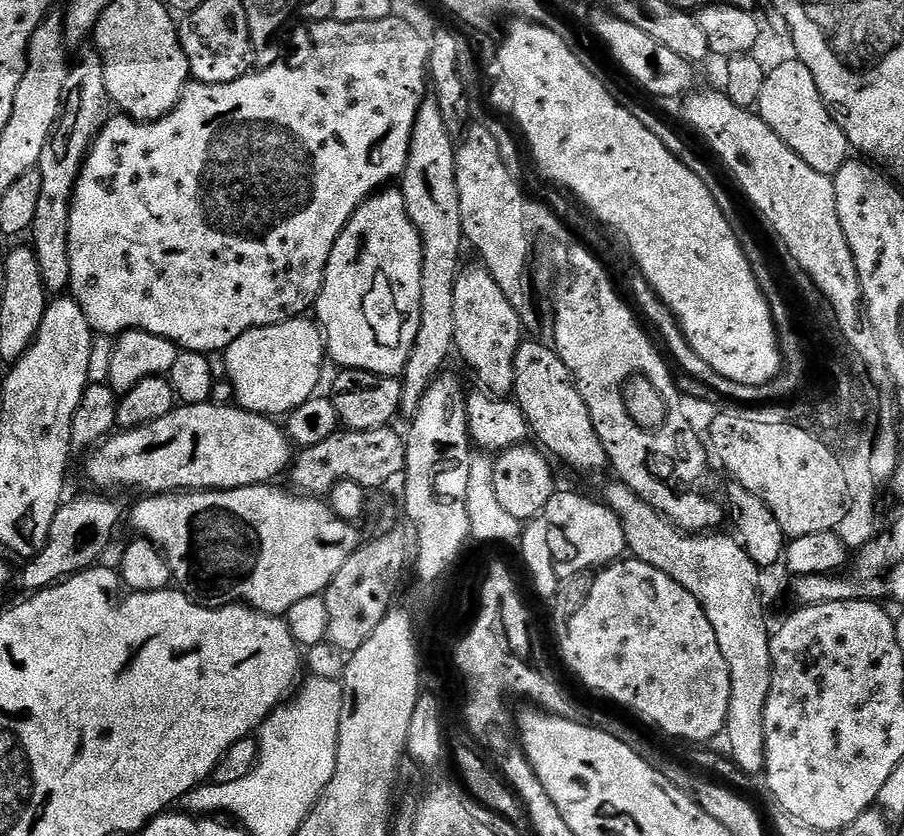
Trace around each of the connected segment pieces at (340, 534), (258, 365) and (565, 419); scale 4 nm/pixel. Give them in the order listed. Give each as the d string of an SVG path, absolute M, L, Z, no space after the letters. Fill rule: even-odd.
M271 483L255 484L245 488L231 488L225 492L219 490L177 490L175 492L161 492L148 494L132 508L132 524L137 528L143 539L151 542L155 548L159 548L161 554L172 571L173 581L182 589L185 596L196 602L223 602L224 604L242 604L251 606L257 612L265 612L268 616L283 617L294 606L294 602L300 602L302 598L321 595L332 583L333 578L342 570L346 558L350 558L353 552L360 547L362 537L356 529L357 525L351 520L334 518L334 513L323 499L313 498L295 491L283 492L280 488L272 488Z
M308 318L287 320L281 324L271 324L265 328L252 328L242 334L223 353L224 368L228 371L228 380L232 383L235 403L248 412L259 412L269 418L284 418L293 412L302 402L317 395L320 384L320 367L326 364L326 349L323 335L315 323Z
M528 339L521 343L514 358L514 400L524 412L531 435L537 436L553 457L556 455L576 472L600 472L609 467L608 455L594 430L594 422L590 422L586 402L555 347L547 348Z

